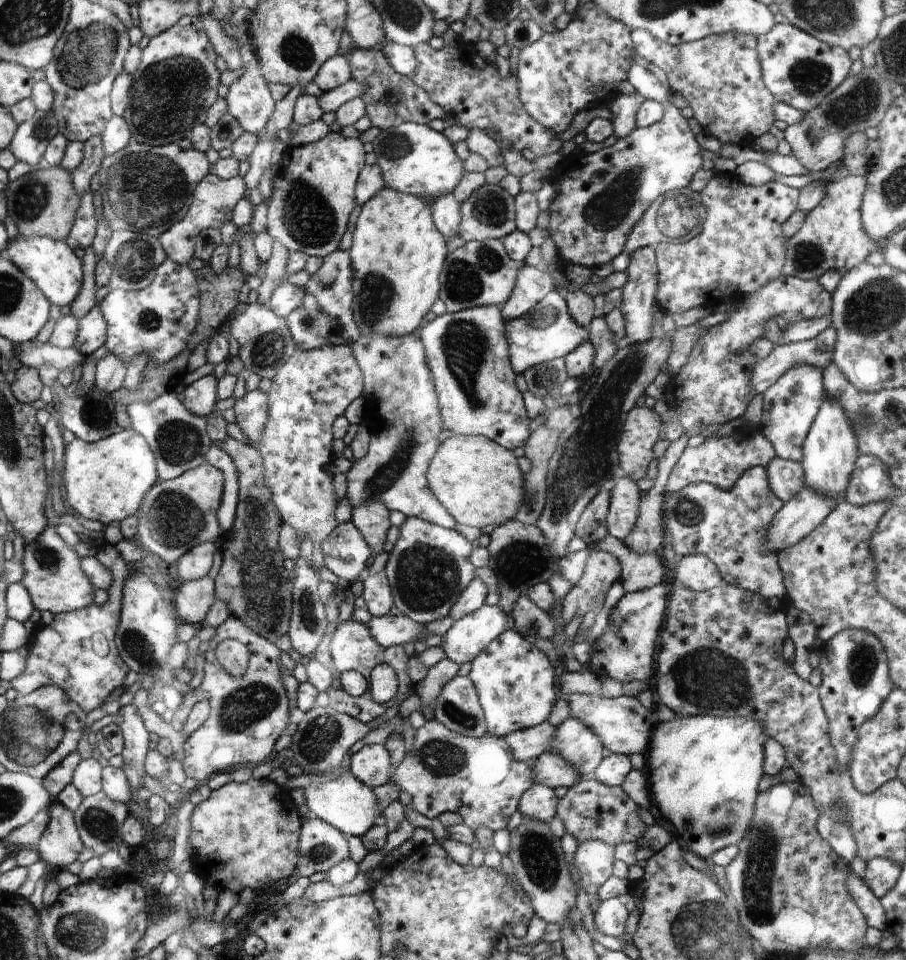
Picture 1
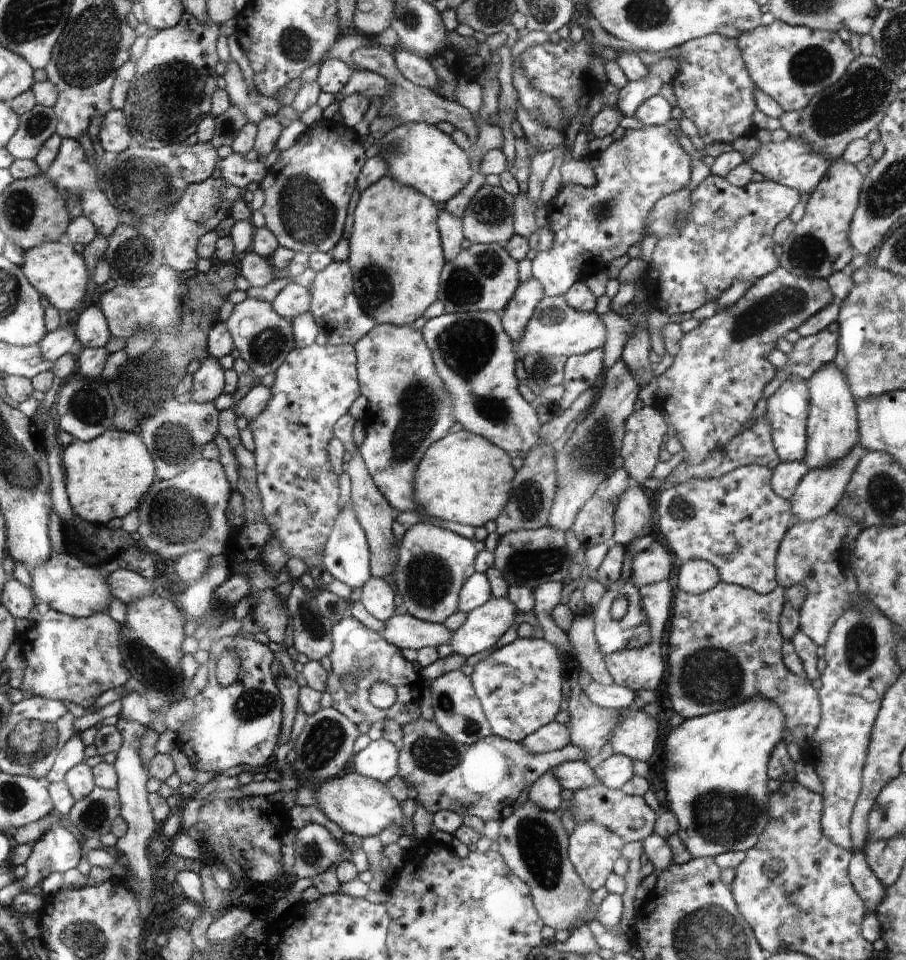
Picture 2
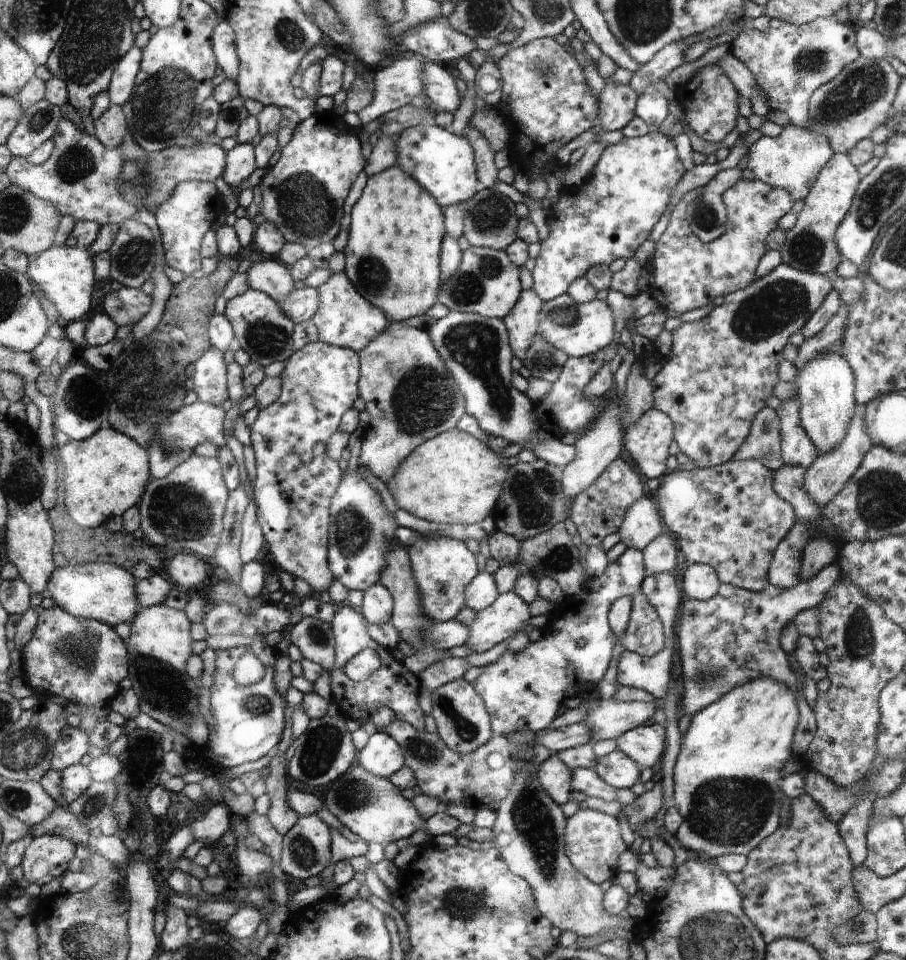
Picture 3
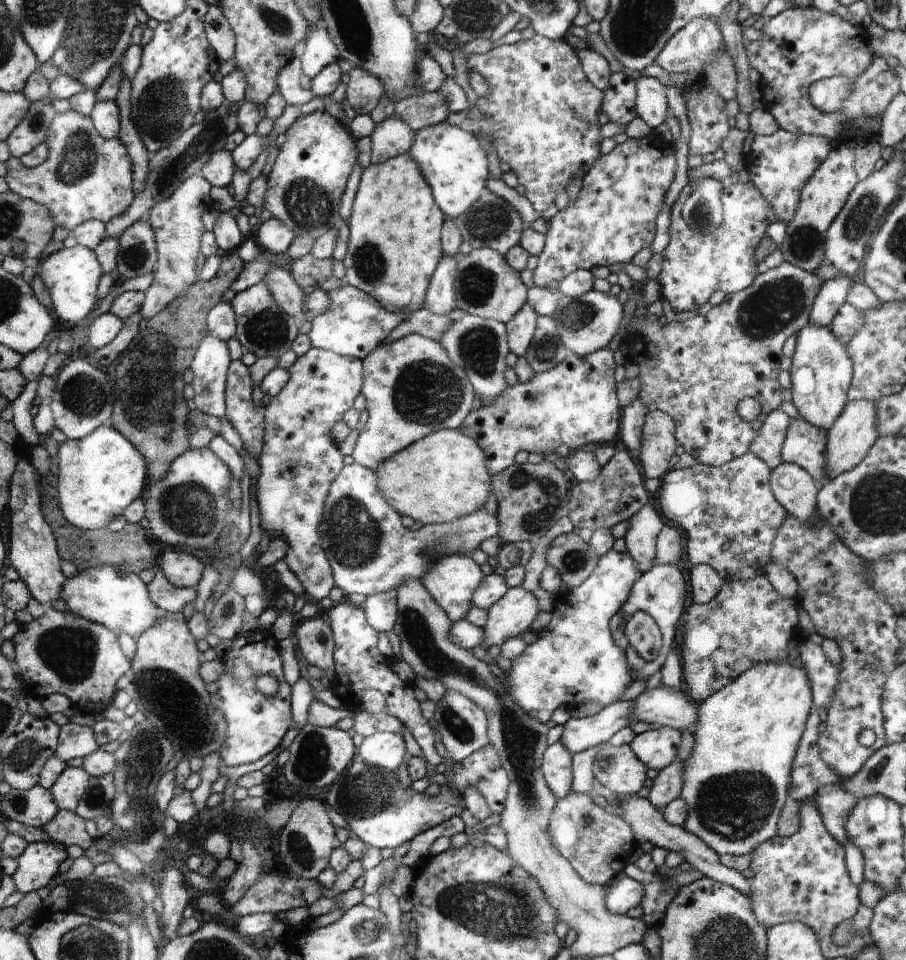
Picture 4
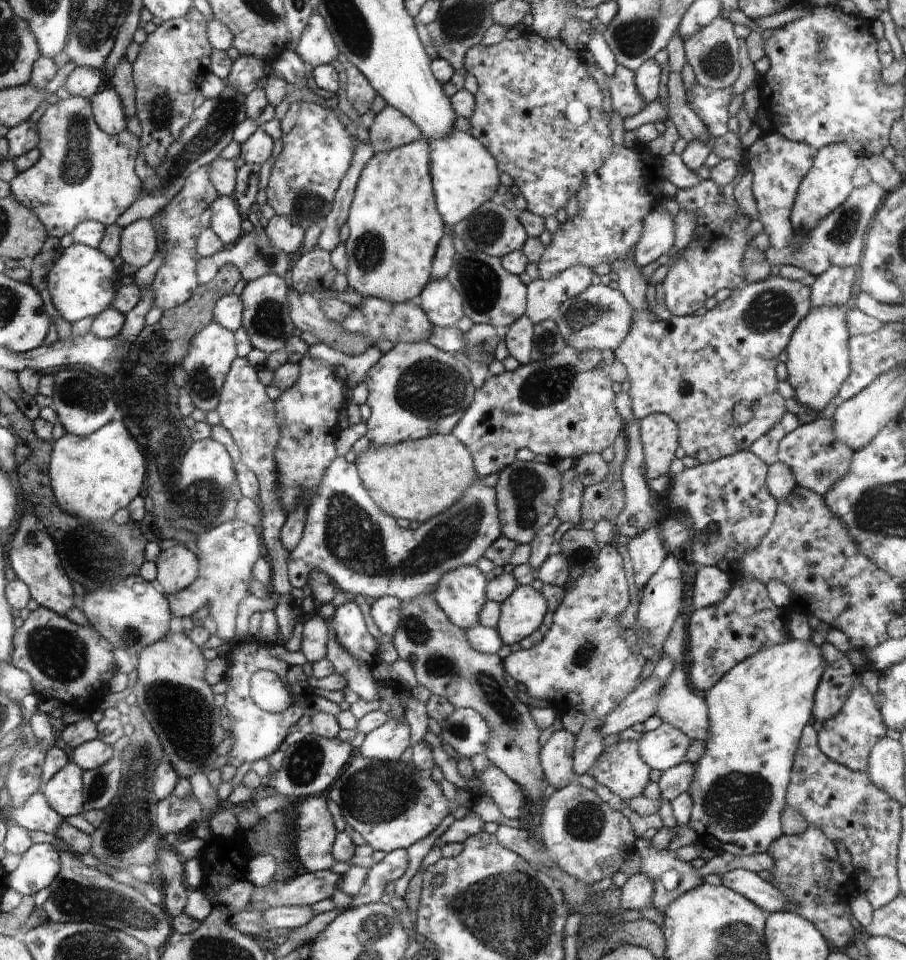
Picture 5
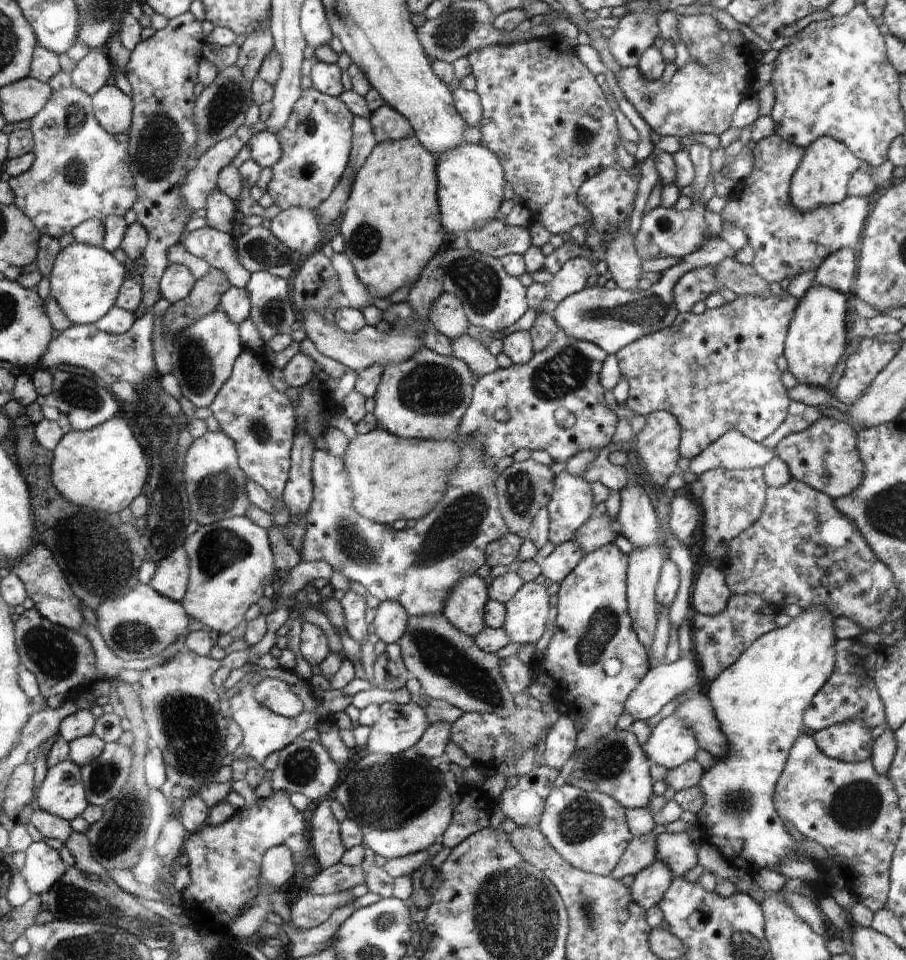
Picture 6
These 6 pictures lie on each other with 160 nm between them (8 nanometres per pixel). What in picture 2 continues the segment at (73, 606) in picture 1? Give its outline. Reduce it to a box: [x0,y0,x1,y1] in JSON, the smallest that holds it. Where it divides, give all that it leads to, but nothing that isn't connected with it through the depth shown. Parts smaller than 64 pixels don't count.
[31,549,117,617]

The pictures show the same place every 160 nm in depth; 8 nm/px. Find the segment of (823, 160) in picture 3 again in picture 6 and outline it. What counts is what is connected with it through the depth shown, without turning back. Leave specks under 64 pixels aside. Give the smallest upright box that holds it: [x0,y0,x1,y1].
[719,135,872,284]

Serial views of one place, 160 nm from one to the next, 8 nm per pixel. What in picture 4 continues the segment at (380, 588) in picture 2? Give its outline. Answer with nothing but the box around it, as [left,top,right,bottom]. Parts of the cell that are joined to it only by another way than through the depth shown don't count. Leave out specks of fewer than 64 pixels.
[363,590,398,632]

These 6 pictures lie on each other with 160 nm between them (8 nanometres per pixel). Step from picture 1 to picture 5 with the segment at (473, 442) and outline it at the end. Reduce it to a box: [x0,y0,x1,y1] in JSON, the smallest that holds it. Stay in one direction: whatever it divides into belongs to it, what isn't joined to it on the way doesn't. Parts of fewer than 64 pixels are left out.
[354,432,480,523]

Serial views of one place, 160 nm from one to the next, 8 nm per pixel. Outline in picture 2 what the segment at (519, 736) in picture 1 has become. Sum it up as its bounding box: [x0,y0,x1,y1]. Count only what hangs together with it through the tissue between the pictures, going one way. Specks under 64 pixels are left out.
[521,722,572,754]

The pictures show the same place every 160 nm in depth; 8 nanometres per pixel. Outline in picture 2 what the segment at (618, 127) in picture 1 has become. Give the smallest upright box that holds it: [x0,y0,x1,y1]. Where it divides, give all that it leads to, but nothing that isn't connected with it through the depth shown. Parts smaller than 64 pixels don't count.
[616,72,663,117]

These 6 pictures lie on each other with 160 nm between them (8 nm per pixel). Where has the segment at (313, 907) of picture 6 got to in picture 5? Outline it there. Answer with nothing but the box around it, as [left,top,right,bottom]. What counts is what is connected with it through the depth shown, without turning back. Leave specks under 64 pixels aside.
[262,906,314,931]

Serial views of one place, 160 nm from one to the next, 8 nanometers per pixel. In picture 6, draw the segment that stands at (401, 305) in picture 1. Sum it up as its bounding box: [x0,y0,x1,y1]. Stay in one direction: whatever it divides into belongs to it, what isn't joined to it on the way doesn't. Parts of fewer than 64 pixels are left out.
[340,137,447,298]

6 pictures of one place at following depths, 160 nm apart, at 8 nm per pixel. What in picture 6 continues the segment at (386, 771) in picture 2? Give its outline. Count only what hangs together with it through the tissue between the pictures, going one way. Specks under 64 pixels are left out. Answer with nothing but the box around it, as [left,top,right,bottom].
[368,702,430,756]

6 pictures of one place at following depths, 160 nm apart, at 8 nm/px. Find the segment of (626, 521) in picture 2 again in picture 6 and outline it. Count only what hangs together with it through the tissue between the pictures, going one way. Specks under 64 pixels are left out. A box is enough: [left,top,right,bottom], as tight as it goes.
[629,546,663,652]

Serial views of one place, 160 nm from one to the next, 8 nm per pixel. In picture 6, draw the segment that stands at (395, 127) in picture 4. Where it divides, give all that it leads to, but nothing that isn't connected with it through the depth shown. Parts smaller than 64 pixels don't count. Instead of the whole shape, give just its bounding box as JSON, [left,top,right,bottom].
[369,104,415,143]

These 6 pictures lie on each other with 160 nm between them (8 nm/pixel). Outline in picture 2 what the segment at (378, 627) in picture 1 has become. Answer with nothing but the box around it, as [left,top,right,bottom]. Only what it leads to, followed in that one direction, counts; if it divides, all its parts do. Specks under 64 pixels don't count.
[379,611,454,649]

